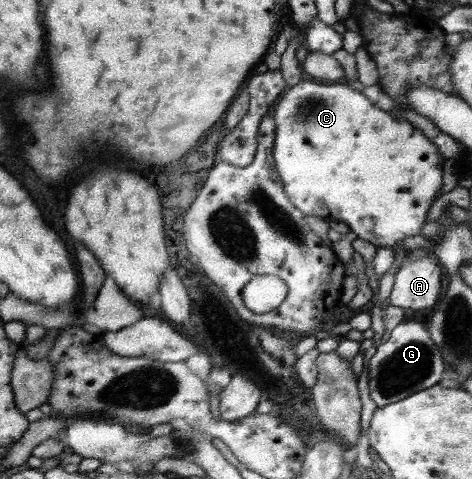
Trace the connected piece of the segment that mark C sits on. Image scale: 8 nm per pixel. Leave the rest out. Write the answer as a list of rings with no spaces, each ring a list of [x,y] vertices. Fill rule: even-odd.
[[[301,80],[299,83],[287,87],[277,101],[273,112],[273,119],[276,124],[273,158],[275,159],[275,170],[281,178],[284,191],[293,206],[302,210],[305,215],[320,216],[328,221],[339,220],[345,222],[350,231],[357,234],[357,238],[361,238],[365,242],[371,242],[376,248],[392,248],[398,242],[402,242],[404,238],[420,234],[425,219],[429,216],[429,207],[437,199],[437,194],[443,186],[443,162],[446,160],[439,154],[437,146],[425,137],[421,130],[403,117],[395,120],[389,114],[390,112],[380,110],[346,81],[325,85]]]

